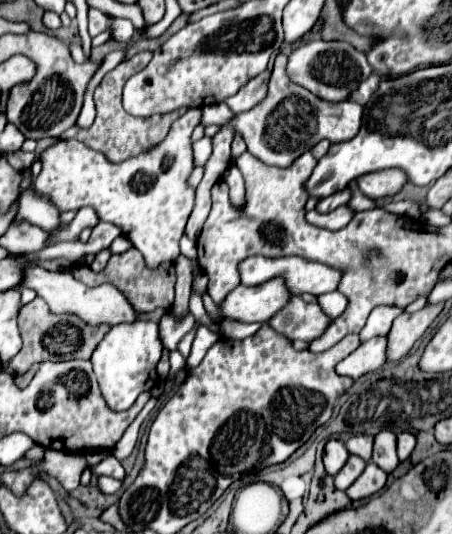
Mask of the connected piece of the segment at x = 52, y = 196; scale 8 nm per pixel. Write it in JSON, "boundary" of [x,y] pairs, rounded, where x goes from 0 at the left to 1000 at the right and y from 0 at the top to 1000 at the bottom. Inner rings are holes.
{"boundary":[[[416,204],[381,234],[358,268],[270,305],[239,301],[230,287],[190,275],[181,264],[133,260],[93,287],[93,320],[75,335],[75,354],[106,369],[133,395],[217,380],[217,406],[270,425],[270,440],[288,444],[314,474],[323,500],[345,504],[363,489],[385,489],[389,474],[398,474],[394,451],[429,388],[429,354],[412,346],[412,335],[429,316],[420,253],[438,230],[442,208]]]}

